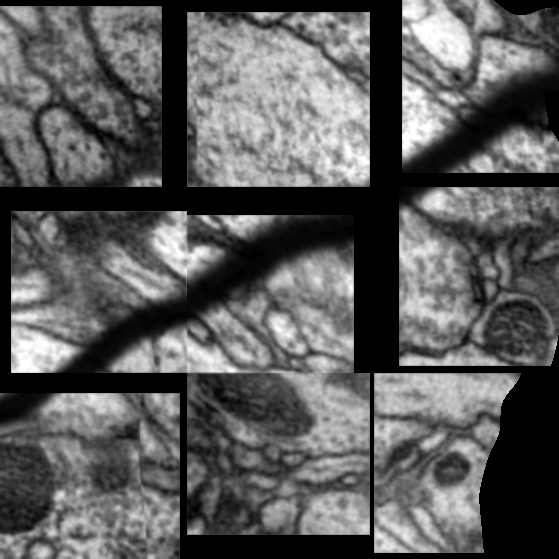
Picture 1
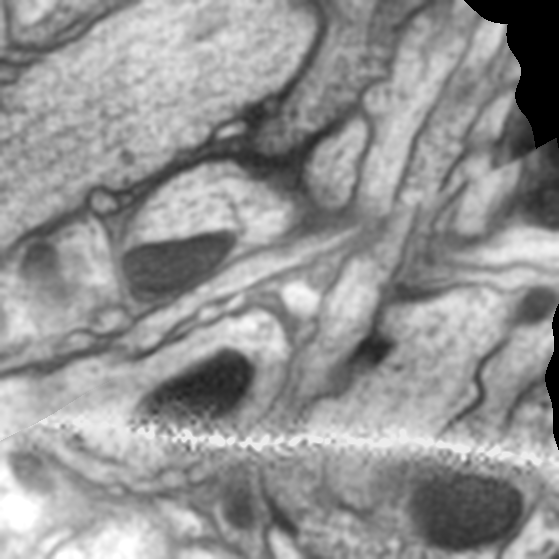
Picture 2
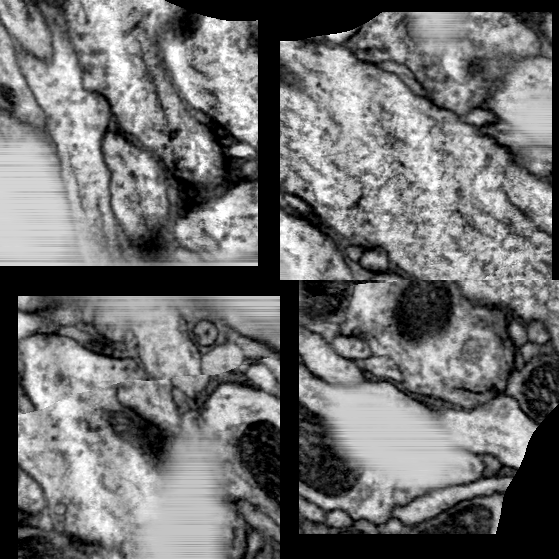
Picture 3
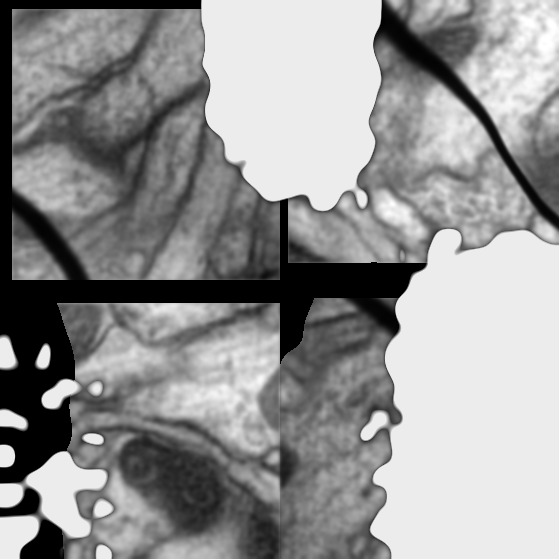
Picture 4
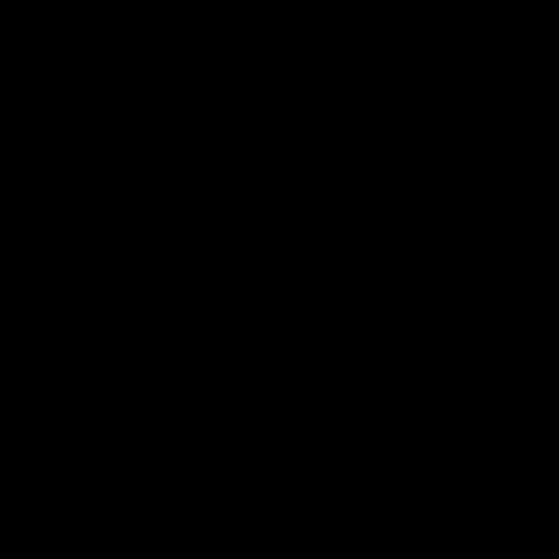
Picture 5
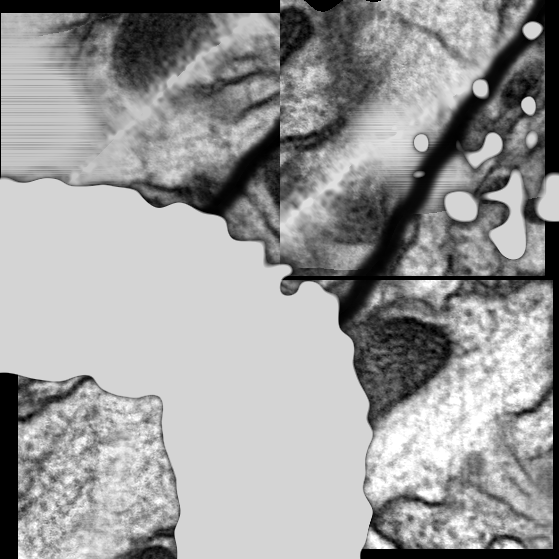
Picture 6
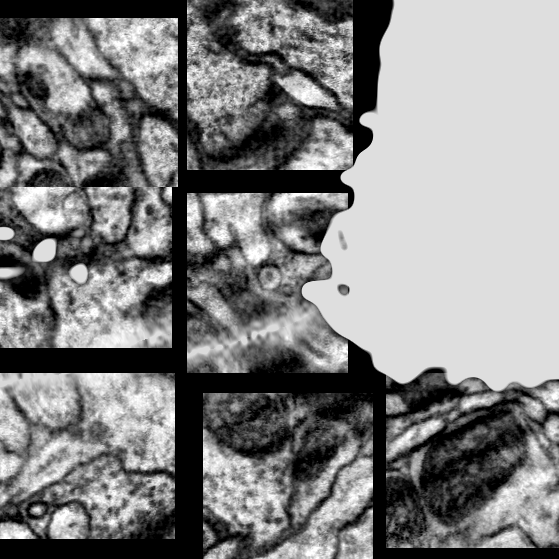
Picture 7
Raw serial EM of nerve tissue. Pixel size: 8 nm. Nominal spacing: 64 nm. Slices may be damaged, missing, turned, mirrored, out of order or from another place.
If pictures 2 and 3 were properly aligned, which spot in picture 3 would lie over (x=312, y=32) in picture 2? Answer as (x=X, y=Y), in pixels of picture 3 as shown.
(x=163, y=45)

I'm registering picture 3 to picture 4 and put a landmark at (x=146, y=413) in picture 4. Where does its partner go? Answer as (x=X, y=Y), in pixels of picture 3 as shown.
(x=472, y=480)

